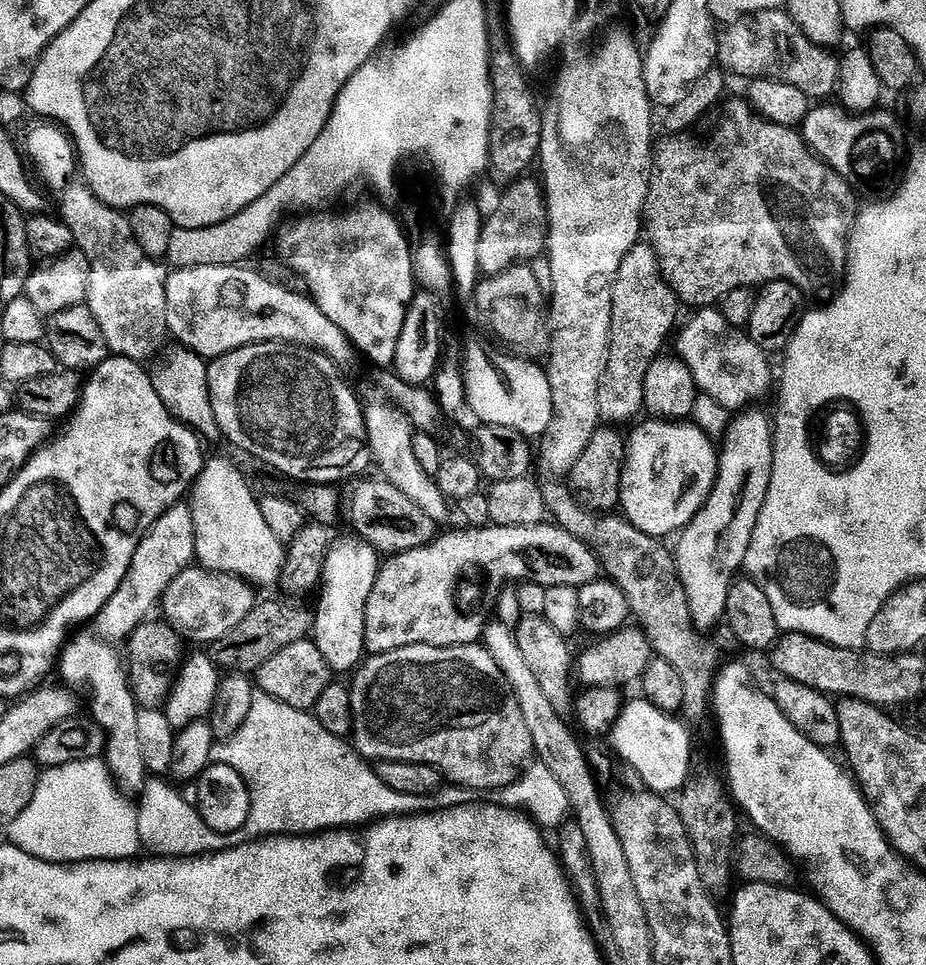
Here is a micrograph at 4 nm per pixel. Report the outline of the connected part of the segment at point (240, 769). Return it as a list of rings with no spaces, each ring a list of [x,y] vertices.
[[[255,691],[250,714],[242,730],[230,741],[217,741],[210,750],[209,763],[229,765],[247,783],[251,796],[251,812],[241,830],[227,833],[228,844],[235,848],[250,841],[275,835],[319,834],[323,831],[354,828],[385,819],[392,815],[423,813],[429,802],[425,796],[398,794],[378,778],[375,769],[358,754],[350,759],[347,744],[341,737],[324,730],[313,713],[294,710],[268,694]]]

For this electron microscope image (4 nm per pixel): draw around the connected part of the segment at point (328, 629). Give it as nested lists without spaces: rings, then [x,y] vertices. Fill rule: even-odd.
[[[355,534],[333,539],[321,574],[318,606],[313,615],[312,638],[335,673],[351,673],[363,661],[365,608],[382,567],[379,552]]]

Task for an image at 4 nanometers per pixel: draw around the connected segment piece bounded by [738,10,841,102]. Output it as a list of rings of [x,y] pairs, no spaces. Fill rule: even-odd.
[[[787,11],[758,12],[738,18],[738,26],[746,28],[756,40],[766,40],[774,48],[774,62],[770,68],[764,70],[763,79],[786,82],[790,86],[798,86],[802,94],[808,96],[809,101],[820,102],[837,91],[841,61],[825,48],[819,48],[810,38],[798,30],[798,26],[788,17]]]

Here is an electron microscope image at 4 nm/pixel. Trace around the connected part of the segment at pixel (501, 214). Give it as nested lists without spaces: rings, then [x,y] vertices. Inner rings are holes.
[[[521,178],[505,187],[494,215],[487,217],[478,244],[479,271],[485,277],[502,276],[509,268],[545,255],[548,246],[548,206],[541,181]]]

